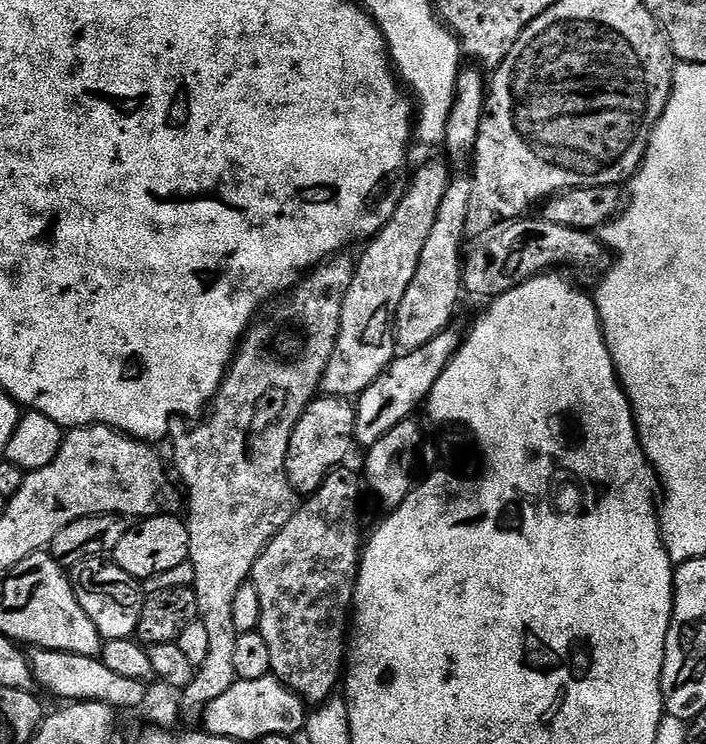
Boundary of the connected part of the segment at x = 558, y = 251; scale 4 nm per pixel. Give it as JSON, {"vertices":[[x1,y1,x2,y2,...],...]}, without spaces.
{"vertices":[[532,218,495,224,471,237,462,256,462,288,467,295,469,292,472,296,495,298,549,270,573,268,581,276,581,281,595,281,608,271,610,253,599,235,574,230,570,226,557,226,555,222,546,222,543,218,528,219]]}

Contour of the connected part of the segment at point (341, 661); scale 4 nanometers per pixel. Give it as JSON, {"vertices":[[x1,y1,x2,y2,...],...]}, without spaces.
{"vertices":[[348,466,332,469,322,486,297,507,290,522,265,546,252,567,250,582,258,590,262,606,258,631,270,650,271,675,308,706,319,706,329,699,346,668,346,641,362,555,362,480,356,476]]}

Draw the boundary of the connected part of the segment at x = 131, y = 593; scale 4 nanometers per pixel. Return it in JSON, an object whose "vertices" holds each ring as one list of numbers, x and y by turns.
{"vertices":[[95,556,71,565,72,589,90,622,100,631,104,640,126,640,136,635,138,618,142,618,142,606,146,599,141,581,126,570,113,564,111,559]]}

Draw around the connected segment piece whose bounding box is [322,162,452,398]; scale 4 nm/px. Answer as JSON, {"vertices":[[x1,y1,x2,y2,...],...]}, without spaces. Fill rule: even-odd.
{"vertices":[[430,162,418,169,413,180,409,181,405,194,395,208,390,222,379,234,366,245,360,261,355,261,352,270,350,290,346,294,346,302,342,302,342,322,338,330,338,342,334,346,334,354,330,354,330,362,324,371,322,385,323,395,359,397,386,370,386,366,398,355,396,343,396,315,398,306,402,306,402,294,410,290,410,282,414,282,414,274,418,274,418,261,422,249,430,238,431,229,437,221,438,210,445,197,446,190,452,181,447,166,442,162]]}

